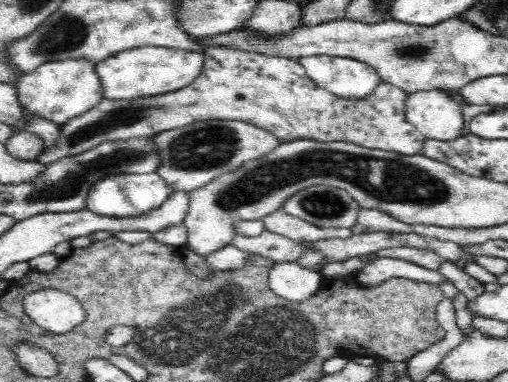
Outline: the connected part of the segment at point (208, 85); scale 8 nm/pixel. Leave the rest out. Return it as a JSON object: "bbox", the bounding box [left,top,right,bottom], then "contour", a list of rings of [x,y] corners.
{"bbox":[34,45,425,166],"contour":[[[223,45],[206,47],[204,69],[186,87],[167,94],[115,100],[104,98],[82,115],[62,126],[54,147],[43,149],[34,160],[45,166],[63,157],[78,155],[105,141],[151,137],[161,131],[184,127],[199,121],[242,121],[267,129],[279,143],[298,139],[319,142],[342,141],[393,151],[402,155],[422,155],[425,138],[406,120],[408,92],[391,83],[380,82],[372,93],[360,99],[334,95],[320,87],[297,60],[270,57]]]}

